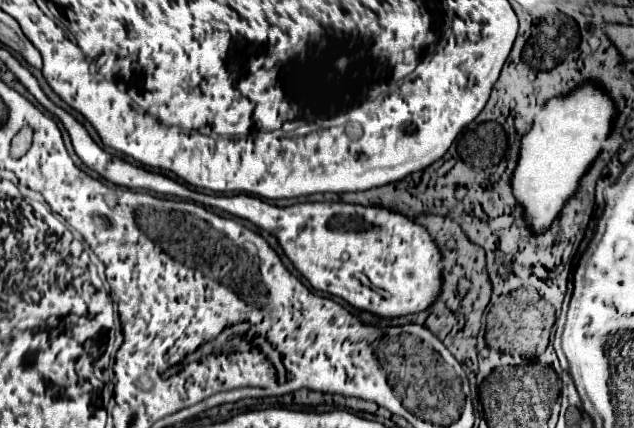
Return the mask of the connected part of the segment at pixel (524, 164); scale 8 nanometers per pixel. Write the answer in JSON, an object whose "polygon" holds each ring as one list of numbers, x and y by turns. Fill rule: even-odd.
{"polygon":[[582,85,572,95,552,99,536,115,530,133,524,135,518,167,512,177,514,197,524,207,524,215,534,233,548,229,564,209,568,197,576,193,580,177,588,171,602,143,608,139,614,115,614,101,596,85]]}

